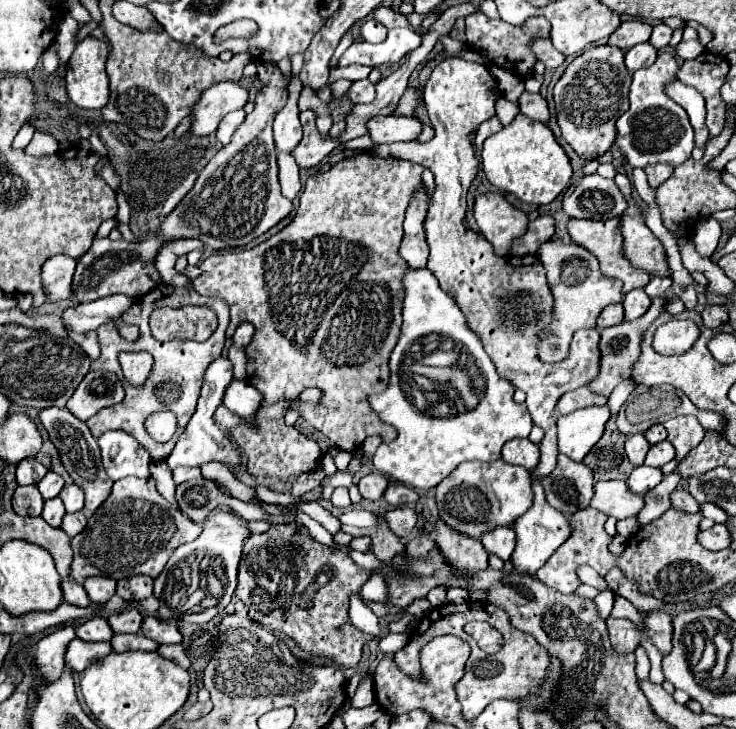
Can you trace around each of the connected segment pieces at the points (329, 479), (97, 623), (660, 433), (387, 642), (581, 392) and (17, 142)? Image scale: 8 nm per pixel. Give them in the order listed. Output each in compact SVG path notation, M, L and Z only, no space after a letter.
M338 471L335 474L332 474L330 476L327 476L323 480L323 484L325 486L332 486L334 488L339 487L339 486L344 486L348 489L354 485L353 483L353 476L350 473L347 473L345 471Z
M92 617L76 629L76 635L82 641L110 641L114 631L104 617Z
M652 425L652 429L648 429L648 431L644 433L644 437L648 439L648 443L650 443L650 445L664 441L664 439L666 439L666 433L664 433L664 425Z
M405 632L389 633L379 640L379 647L383 653L392 653L402 649L410 641L410 635Z
M580 387L576 391L568 391L560 397L556 409L560 415L566 415L566 413L572 413L576 409L582 409L582 407L588 407L588 405L604 405L608 399L606 397L600 397L600 395L592 395L586 387Z
M24 123L24 125L22 125L22 129L18 131L18 135L14 137L14 143L12 143L12 147L14 147L14 149L26 147L26 145L30 143L30 139L32 139L32 133L34 133L34 125L30 125L30 123Z

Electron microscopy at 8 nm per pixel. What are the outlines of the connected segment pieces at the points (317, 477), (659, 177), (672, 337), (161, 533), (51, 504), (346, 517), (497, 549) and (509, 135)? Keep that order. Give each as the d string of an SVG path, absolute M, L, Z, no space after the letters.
M322 469L314 471L314 473L308 473L308 475L302 475L298 477L294 483L292 483L292 495L296 497L302 497L304 493L312 491L316 487L316 483L322 483L322 479L326 477L326 473Z
M660 163L660 165L648 165L644 171L646 171L646 175L648 175L648 183L652 185L652 189L658 189L658 187L672 175L674 167Z
M674 319L656 329L652 345L662 355L676 355L688 351L692 343L698 339L698 335L700 329L694 325L694 321Z
M126 477L114 483L114 491L110 497L96 509L96 513L90 517L88 525L82 533L72 537L72 565L70 565L70 577L78 583L84 583L88 577L110 577L110 575L150 575L158 577L174 553L174 549L182 543L194 541L202 533L202 523L194 523L190 517L184 517L180 509L172 503L168 503L154 485L154 479L140 479L140 477Z
M56 497L56 499L46 499L46 501L44 501L42 517L44 517L44 521L46 521L48 525L52 525L52 527L60 527L64 515L66 515L66 509L64 509L60 497Z
M363 509L346 512L338 517L342 524L360 528L373 528L378 526L379 519L372 513Z
M496 527L494 531L490 531L482 537L482 545L484 545L486 553L496 555L502 561L508 561L516 547L516 535L514 535L512 527Z
M518 113L510 125L484 141L482 167L488 181L496 189L512 193L520 201L530 205L552 203L564 191L572 177L570 159L558 145L550 127L524 117L524 113Z

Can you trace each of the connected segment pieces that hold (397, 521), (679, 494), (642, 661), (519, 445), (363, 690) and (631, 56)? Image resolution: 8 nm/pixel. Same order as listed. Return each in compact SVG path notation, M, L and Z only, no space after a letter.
M396 507L385 515L385 519L388 527L400 538L408 536L416 525L416 513L410 507Z
M686 489L684 491L674 491L672 493L672 507L684 507L686 511L692 511L692 513L700 513L700 503L698 501L694 501L688 493L686 493Z
M637 647L634 653L636 657L636 676L638 682L641 682L649 678L650 661L643 647Z
M512 439L506 441L502 447L502 459L506 463L516 463L526 469L532 469L540 461L540 447L530 439Z
M366 675L360 683L356 693L350 699L352 707L366 707L374 703L374 685L372 685L372 675Z
M640 43L626 51L626 67L630 73L642 67L650 67L656 61L656 55L658 55L656 47L652 47L650 43Z

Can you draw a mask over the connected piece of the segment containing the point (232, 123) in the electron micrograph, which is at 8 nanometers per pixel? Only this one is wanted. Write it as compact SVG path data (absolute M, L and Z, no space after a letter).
M240 109L240 111L234 111L234 113L228 113L222 121L220 121L220 125L218 125L218 131L216 131L216 137L218 137L218 141L222 143L222 145L226 145L228 141L230 141L230 137L232 137L232 133L236 131L236 127L244 121L244 109Z

